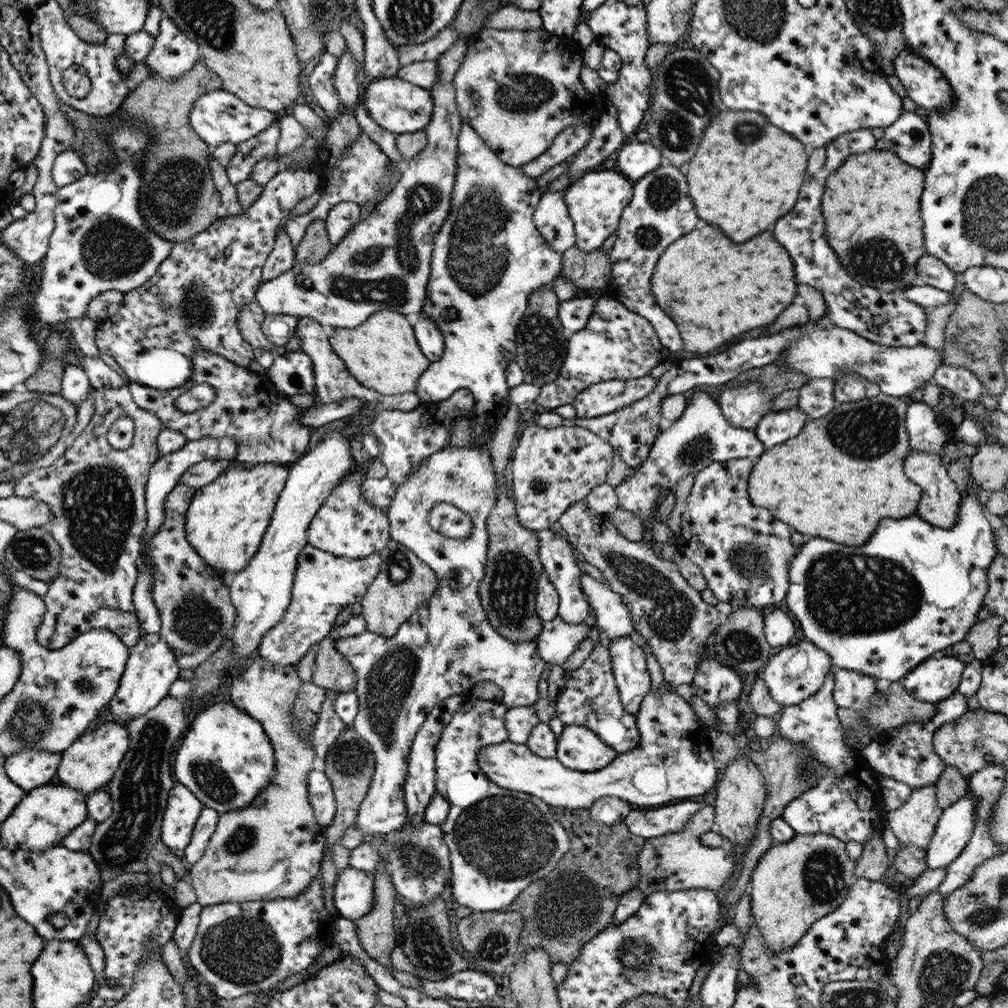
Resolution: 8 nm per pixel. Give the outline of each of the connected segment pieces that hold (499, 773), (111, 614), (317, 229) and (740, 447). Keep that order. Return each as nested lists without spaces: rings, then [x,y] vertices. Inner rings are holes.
[[[674,690],[660,695],[648,693],[637,712],[637,727],[641,734],[636,748],[618,756],[606,767],[592,772],[578,772],[566,768],[557,757],[541,757],[534,754],[527,743],[516,744],[510,741],[484,746],[478,753],[478,762],[485,775],[500,788],[522,791],[544,801],[552,808],[589,809],[596,799],[613,796],[629,802],[637,808],[657,808],[668,802],[694,797],[701,799],[720,779],[721,768],[715,762],[711,751],[713,735],[710,729],[700,724],[697,714],[689,702]]]
[[[85,356],[79,365],[89,379],[94,397],[95,410],[90,423],[72,441],[60,460],[50,467],[34,469],[19,476],[14,488],[16,496],[36,499],[50,506],[54,520],[49,529],[63,549],[59,574],[49,584],[48,593],[44,596],[48,612],[43,616],[38,642],[44,648],[60,649],[93,628],[104,628],[116,633],[120,641],[131,650],[144,635],[134,605],[134,588],[138,582],[138,562],[142,556],[142,539],[147,528],[147,483],[154,464],[162,458],[158,440],[164,427],[156,413],[139,408],[134,403],[128,389],[130,380],[122,378],[102,358]],[[123,416],[129,416],[136,428],[132,445],[126,450],[115,449],[107,440],[108,429]]]
[[[317,218],[306,229],[300,244],[295,248],[296,264],[320,262],[333,248],[330,242],[325,220]]]
[[[697,391],[686,400],[687,406],[682,416],[672,424],[664,424],[659,436],[656,436],[656,440],[651,444],[646,460],[639,464],[638,467],[632,468],[633,473],[624,482],[615,487],[620,508],[624,509],[624,512],[629,515],[635,514],[642,521],[644,518],[650,518],[654,514],[654,509],[656,509],[660,497],[667,495],[663,494],[662,490],[670,490],[671,488],[671,491],[674,492],[676,484],[682,478],[686,478],[691,474],[698,474],[709,464],[716,461],[732,460],[734,458],[755,460],[766,450],[764,444],[760,443],[760,440],[756,437],[756,433],[730,425],[724,418],[719,404],[710,394],[704,391]]]

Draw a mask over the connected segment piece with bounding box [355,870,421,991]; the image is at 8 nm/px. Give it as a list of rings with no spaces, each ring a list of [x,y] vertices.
[[[378,870],[373,876],[376,877],[376,908],[364,919],[356,920],[356,936],[359,938],[361,947],[365,950],[365,953],[368,956],[373,957],[378,964],[386,966],[390,970],[392,977],[394,977],[400,986],[404,986],[404,988],[414,988],[420,991],[420,978],[414,976],[414,974],[409,974],[408,972],[394,970],[392,959],[390,959],[390,953],[398,945],[398,932],[395,929],[392,910],[394,909],[394,901],[398,900],[399,897],[396,889],[392,886],[392,878],[390,878],[388,872],[384,872],[384,870]]]

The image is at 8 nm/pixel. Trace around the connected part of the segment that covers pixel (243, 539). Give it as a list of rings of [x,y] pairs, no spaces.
[[[234,459],[214,483],[196,490],[187,511],[185,537],[208,566],[231,576],[249,565],[263,542],[287,484],[290,474],[287,465],[247,464]]]

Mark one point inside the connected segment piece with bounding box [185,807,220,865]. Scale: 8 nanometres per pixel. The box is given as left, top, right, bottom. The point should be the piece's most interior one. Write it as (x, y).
(205, 827)

